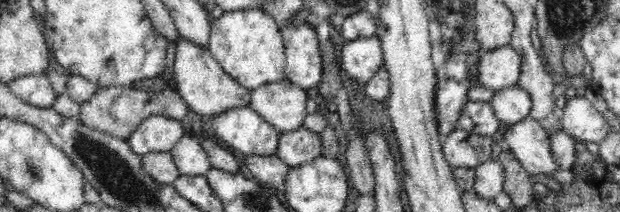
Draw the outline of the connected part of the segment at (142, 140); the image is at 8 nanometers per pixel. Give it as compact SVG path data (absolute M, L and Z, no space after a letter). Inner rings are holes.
M162 115L151 116L126 139L131 150L143 156L149 152L167 152L184 135L181 122Z

